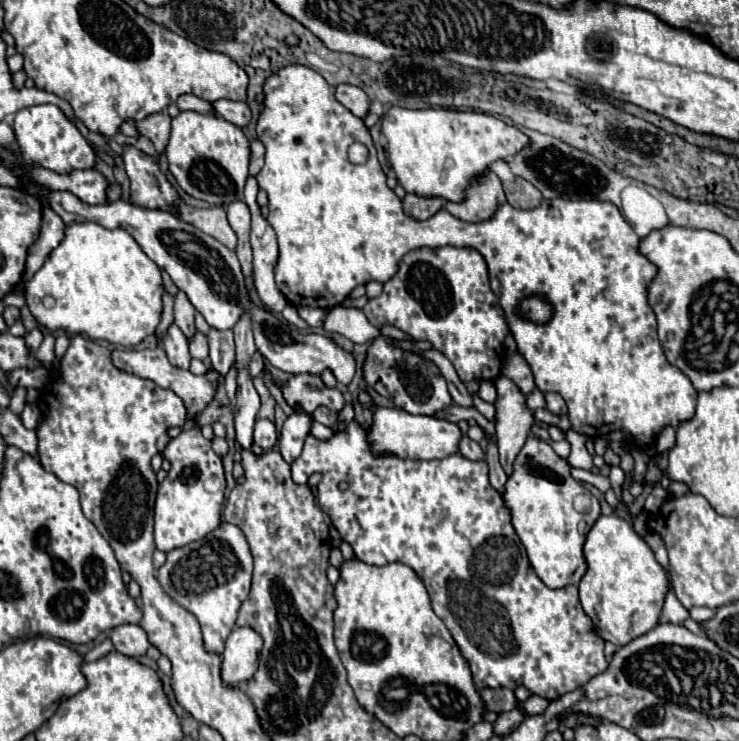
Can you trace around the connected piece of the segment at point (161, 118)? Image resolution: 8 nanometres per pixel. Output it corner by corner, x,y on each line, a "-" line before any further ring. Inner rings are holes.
167,113
149,115
147,119
135,123
135,127
139,129
141,135
145,135
153,141
157,155
165,153
165,143
169,141
169,127
171,127
171,117

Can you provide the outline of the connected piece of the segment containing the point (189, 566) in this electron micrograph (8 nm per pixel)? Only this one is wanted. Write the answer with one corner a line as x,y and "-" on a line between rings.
223,521
215,531
211,531
203,539
169,551
165,565
157,569
157,581
161,583
163,591
173,601
177,601
183,609
187,609
189,613
193,613
197,617
197,621
199,621
199,625
203,629
205,649
211,651
211,653
221,655
223,647
225,647
225,639
227,639
227,635
231,633
231,629
235,625
239,605
249,595
251,571
253,571
253,557
249,553
249,545
247,545
247,539
245,539
243,531
239,527

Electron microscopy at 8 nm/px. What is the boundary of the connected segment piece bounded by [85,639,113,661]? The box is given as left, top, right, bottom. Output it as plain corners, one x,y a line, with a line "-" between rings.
105,639
103,643
95,645
95,647
85,655
85,661
95,661
95,659
99,659
99,657
105,657
109,651
113,651
113,643
111,643
111,639

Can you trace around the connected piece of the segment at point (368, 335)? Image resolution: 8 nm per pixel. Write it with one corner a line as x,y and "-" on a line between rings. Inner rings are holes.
337,305
327,313
323,329
335,331
351,339
353,343
371,343
373,339
381,337
381,331
365,319
365,313
357,307
343,307

